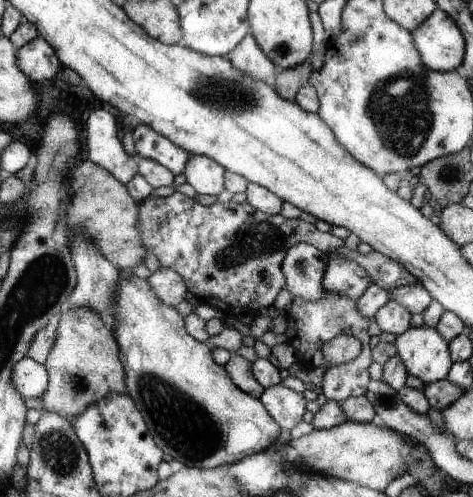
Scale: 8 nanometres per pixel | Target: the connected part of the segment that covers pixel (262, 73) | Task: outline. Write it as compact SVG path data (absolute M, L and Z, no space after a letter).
M251 34L229 52L228 57L234 66L260 81L274 83L275 76L280 72L277 65L266 57L266 53L260 49L260 45Z

